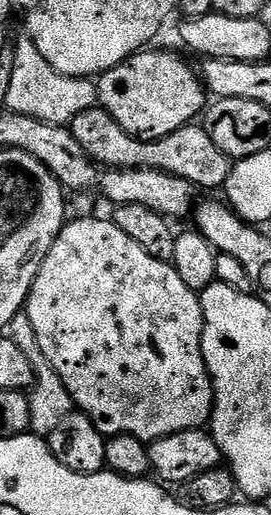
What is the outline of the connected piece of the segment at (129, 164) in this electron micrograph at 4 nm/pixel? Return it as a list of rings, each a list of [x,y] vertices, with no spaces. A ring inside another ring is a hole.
[[[95,108],[88,112],[80,112],[68,127],[80,140],[80,148],[88,152],[88,156],[101,166],[114,166],[117,170],[131,170],[140,168],[141,170],[163,170],[172,176],[180,176],[201,188],[203,191],[214,190],[225,187],[232,159],[220,148],[216,148],[212,136],[208,136],[205,125],[191,124],[164,136],[160,140],[145,142],[139,138],[133,138],[107,110]],[[206,189],[206,190],[205,190]]]

